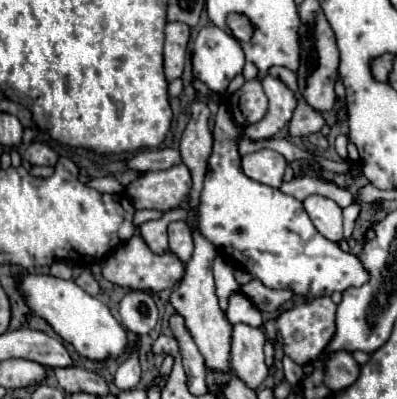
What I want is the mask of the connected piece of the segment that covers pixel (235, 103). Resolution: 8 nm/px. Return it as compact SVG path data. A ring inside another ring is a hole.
M257 78L247 80L243 84L243 88L239 88L229 98L229 110L235 118L235 122L241 126L249 126L249 124L259 122L267 112L267 96L261 88L261 82Z

